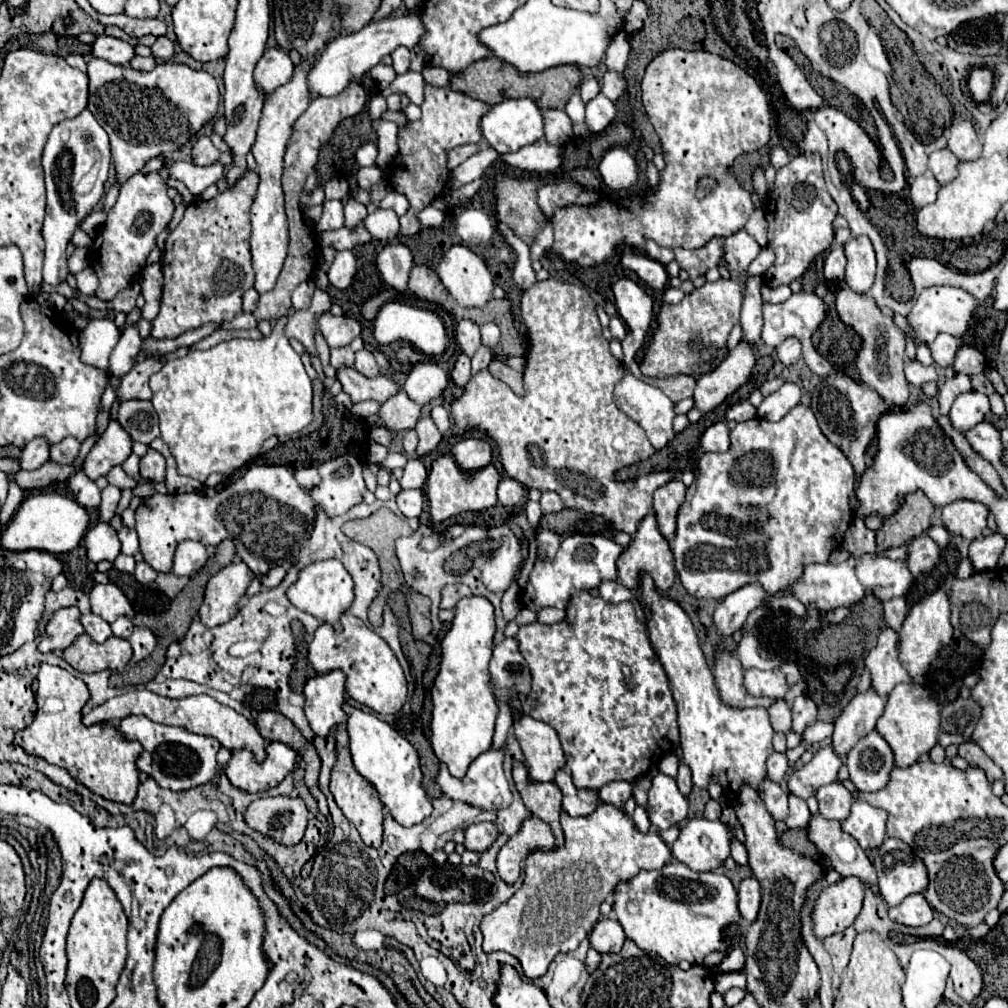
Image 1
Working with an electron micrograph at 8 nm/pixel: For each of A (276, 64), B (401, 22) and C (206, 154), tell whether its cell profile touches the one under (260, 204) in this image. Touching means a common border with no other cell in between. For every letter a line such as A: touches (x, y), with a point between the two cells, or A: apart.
A: touches (283, 84)
B: touches (306, 79)
C: apart

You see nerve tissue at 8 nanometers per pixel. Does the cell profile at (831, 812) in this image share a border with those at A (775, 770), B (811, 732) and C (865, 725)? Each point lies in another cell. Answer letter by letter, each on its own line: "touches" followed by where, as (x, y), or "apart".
A: apart
B: apart
C: apart

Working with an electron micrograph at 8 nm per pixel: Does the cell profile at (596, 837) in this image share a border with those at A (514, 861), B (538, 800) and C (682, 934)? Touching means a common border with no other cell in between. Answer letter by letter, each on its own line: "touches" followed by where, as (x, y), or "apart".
A: touches (532, 852)
B: touches (562, 831)
C: touches (638, 873)

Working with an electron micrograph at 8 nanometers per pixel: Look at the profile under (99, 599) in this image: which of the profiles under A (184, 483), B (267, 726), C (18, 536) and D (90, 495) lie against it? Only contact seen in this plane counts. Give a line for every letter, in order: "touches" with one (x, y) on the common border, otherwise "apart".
A: apart
B: apart
C: apart
D: apart

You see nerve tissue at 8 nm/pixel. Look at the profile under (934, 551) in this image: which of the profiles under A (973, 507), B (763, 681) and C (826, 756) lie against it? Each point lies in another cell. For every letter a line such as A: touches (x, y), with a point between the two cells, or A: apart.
A: apart
B: apart
C: apart

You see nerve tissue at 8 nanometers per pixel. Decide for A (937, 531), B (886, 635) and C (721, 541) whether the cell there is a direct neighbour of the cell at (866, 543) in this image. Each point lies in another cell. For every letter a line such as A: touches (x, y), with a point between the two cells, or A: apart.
A: apart
B: apart
C: touches (847, 530)

